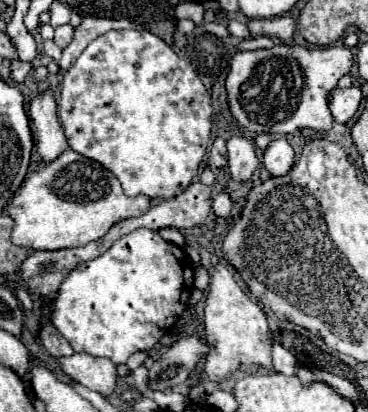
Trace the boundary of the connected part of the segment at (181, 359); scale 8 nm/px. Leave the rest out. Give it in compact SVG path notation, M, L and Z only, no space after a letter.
M198 334L182 336L150 368L150 386L154 390L164 390L172 388L176 382L184 382L210 350L212 344L206 338Z

